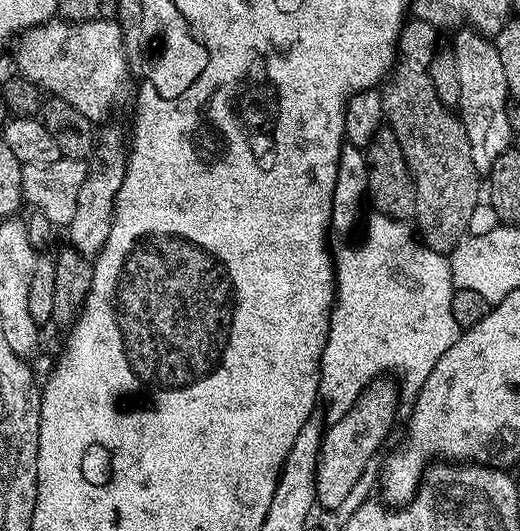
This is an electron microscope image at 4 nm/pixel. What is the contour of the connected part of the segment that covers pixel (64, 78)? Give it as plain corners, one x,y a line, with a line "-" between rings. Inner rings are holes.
53,18
38,27
25,29
17,41
16,70
36,87
50,91
47,93
59,100
70,102
70,106
86,114
89,121
98,124
107,116
110,106
124,101
130,92
130,69
124,53
124,28
114,21
112,18
83,21

